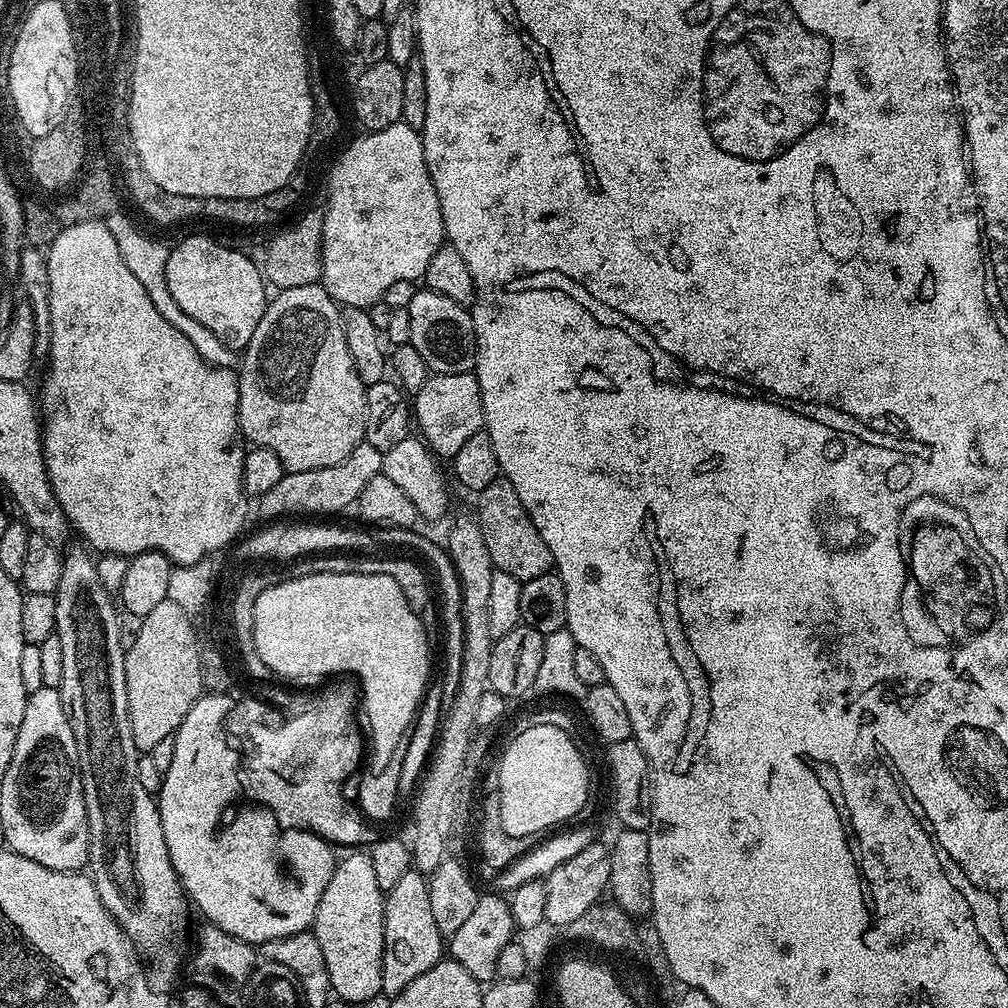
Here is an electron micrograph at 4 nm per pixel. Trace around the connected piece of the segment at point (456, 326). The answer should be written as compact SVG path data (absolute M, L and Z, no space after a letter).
M417 290L407 306L410 314L410 343L426 362L429 373L445 376L472 372L476 366L476 335L472 313L465 305L450 302L442 294Z

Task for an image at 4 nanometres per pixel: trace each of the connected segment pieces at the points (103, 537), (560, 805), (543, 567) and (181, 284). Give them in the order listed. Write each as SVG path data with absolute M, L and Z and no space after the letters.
M103 219L62 230L62 234L47 245L46 255L50 278L50 346L46 357L48 381L44 384L44 400L42 396L42 443L52 493L68 516L69 525L75 531L77 528L97 553L131 558L139 552L161 552L176 566L199 564L208 558L204 556L226 547L228 543L231 545L241 535L240 527L248 512L249 501L242 486L246 440L240 431L240 381L237 373L232 368L218 368L215 364L206 363L198 350L194 350L190 338L158 314L154 302L150 302L150 294L142 290L142 282L138 282L138 278L130 274L126 262L122 262L118 242L114 242L114 234L110 234Z
M535 729L534 731L525 733L524 736L515 741L511 748L508 748L508 757L506 758L506 766L502 766L501 771L501 781L502 781L502 823L503 829L506 830L506 834L514 834L518 836L523 836L525 838L531 838L535 832L547 833L549 830L547 828L552 828L555 824L560 824L563 820L568 820L571 816L576 816L584 808L584 803L588 800L588 764L584 761L584 756L580 753L579 743L575 739L564 740L564 736L561 732L556 729L553 730L543 730Z
M503 474L497 476L494 482L490 482L486 490L475 493L474 500L474 517L480 524L495 571L510 574L510 578L521 582L553 571L550 546L546 546L542 534L538 534L538 526L534 526L531 514L526 510L526 506L522 506L522 498L518 498L514 486Z
M188 236L181 244L173 248L171 245L164 261L164 277L166 286L170 286L170 294L174 294L174 302L178 302L178 306L182 306L182 310L186 310L194 322L202 322L202 326L206 326L206 330L213 332L228 348L243 350L248 347L270 299L269 293L264 293L266 277L257 261L255 264L246 253L227 248L208 236Z

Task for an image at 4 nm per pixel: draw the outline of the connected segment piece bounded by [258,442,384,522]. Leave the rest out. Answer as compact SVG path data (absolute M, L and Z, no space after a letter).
M367 442L359 444L338 466L322 470L302 470L285 472L282 482L266 490L258 498L261 521L276 522L281 518L328 518L331 512L340 512L343 508L351 509L356 499L362 494L370 478L381 475L384 470L384 453Z

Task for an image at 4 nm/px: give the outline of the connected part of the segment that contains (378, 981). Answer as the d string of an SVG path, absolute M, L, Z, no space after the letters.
M353 850L350 858L337 863L334 874L322 894L322 902L316 911L316 921L313 922L311 931L316 933L318 946L322 946L322 954L326 957L326 970L330 970L332 991L345 1005L364 1004L382 993L385 895L386 893L378 886L374 862L370 862L368 852L364 850Z

